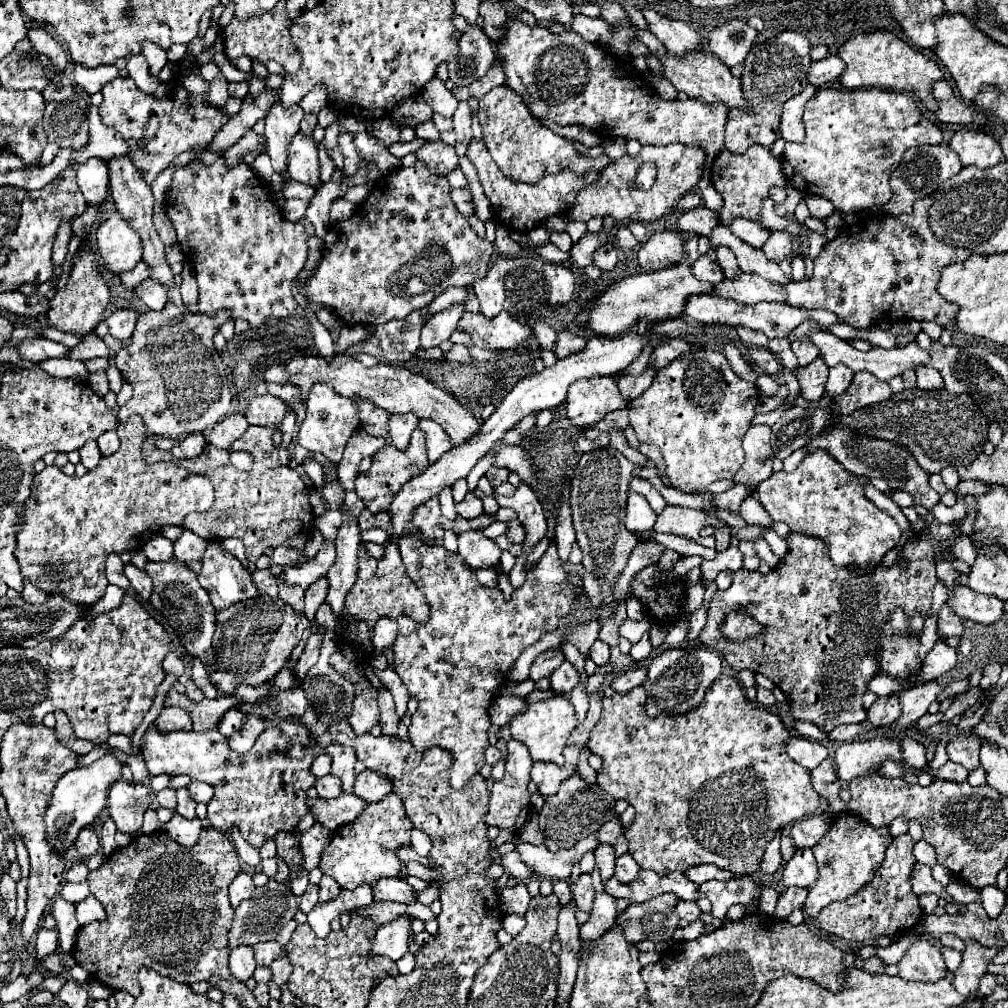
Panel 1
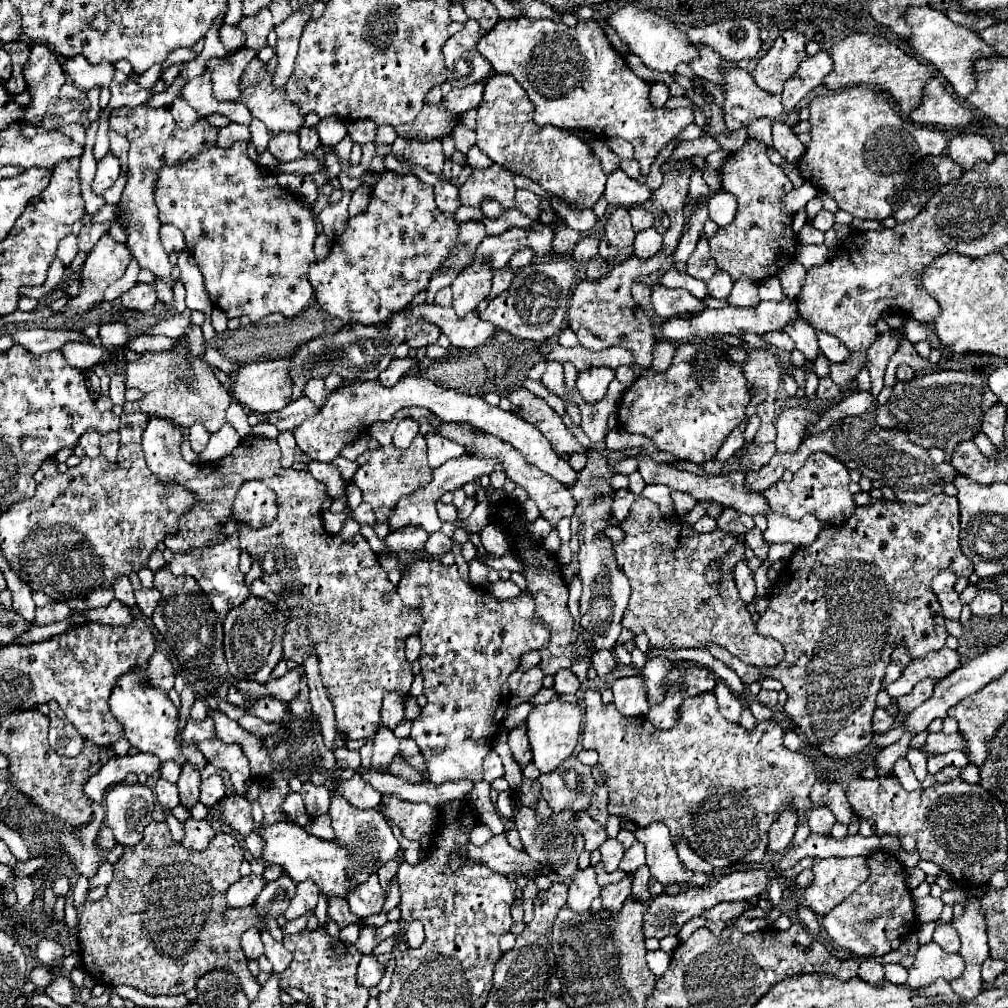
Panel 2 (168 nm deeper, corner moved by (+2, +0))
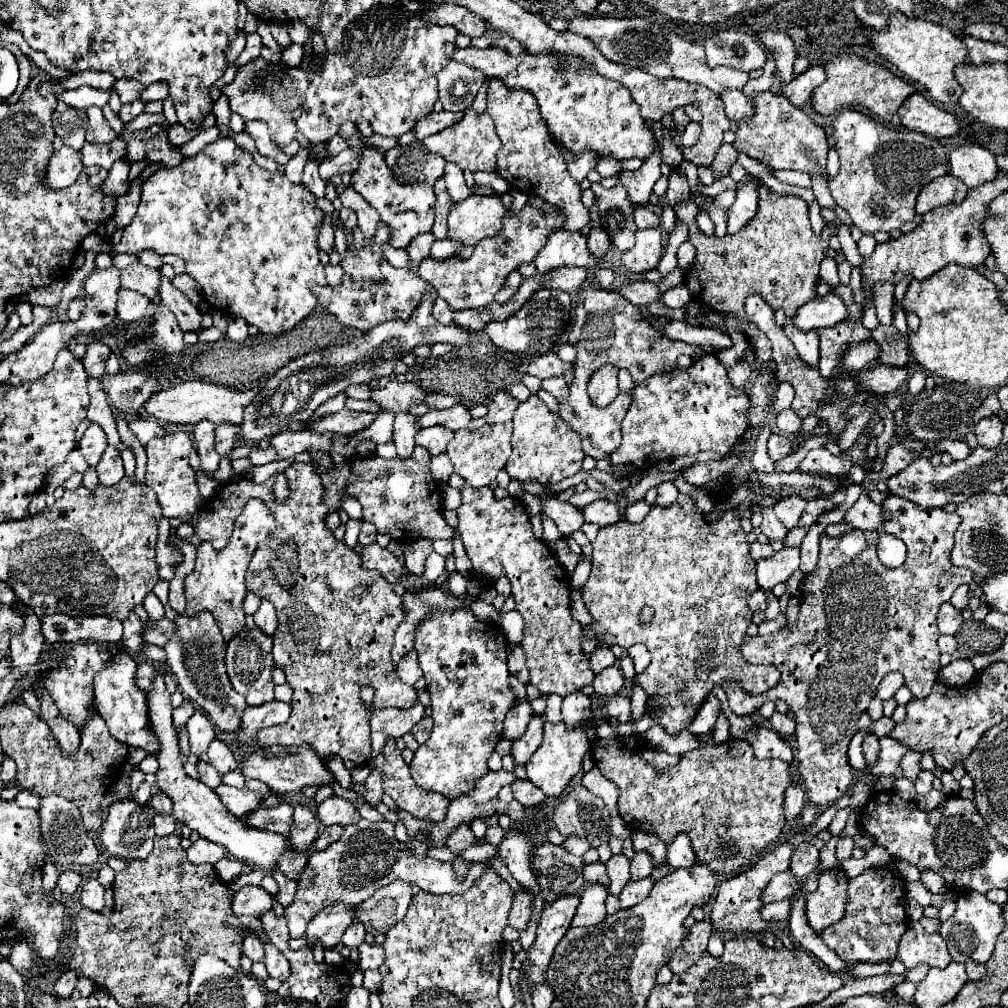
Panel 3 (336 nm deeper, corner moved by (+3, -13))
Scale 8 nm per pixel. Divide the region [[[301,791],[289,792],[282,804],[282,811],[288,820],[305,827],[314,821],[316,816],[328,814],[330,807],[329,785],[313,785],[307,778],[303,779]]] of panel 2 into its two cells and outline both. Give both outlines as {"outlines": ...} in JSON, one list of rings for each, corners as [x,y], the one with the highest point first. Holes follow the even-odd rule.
{"outlines":[[[[307,778],[303,779],[302,784],[300,793],[308,814],[314,817],[328,814],[330,807],[329,785],[313,785]]],[[[289,792],[287,798],[283,801],[282,811],[287,815],[288,820],[303,828],[314,821],[315,818],[306,811],[300,792]]]]}

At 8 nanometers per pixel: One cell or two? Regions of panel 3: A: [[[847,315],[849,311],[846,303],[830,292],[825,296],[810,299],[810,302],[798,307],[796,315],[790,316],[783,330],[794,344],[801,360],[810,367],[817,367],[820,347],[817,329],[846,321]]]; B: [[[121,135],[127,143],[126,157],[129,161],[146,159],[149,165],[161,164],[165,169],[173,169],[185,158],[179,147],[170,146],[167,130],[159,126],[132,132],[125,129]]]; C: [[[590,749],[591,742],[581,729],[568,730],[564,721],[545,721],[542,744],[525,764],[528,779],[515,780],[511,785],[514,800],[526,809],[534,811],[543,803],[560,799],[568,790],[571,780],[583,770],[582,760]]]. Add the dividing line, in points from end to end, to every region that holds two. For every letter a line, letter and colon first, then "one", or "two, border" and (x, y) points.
A: two, border (789, 322), (805, 330), (816, 329)
B: one
C: two, border (526, 779), (534, 783), (548, 800)

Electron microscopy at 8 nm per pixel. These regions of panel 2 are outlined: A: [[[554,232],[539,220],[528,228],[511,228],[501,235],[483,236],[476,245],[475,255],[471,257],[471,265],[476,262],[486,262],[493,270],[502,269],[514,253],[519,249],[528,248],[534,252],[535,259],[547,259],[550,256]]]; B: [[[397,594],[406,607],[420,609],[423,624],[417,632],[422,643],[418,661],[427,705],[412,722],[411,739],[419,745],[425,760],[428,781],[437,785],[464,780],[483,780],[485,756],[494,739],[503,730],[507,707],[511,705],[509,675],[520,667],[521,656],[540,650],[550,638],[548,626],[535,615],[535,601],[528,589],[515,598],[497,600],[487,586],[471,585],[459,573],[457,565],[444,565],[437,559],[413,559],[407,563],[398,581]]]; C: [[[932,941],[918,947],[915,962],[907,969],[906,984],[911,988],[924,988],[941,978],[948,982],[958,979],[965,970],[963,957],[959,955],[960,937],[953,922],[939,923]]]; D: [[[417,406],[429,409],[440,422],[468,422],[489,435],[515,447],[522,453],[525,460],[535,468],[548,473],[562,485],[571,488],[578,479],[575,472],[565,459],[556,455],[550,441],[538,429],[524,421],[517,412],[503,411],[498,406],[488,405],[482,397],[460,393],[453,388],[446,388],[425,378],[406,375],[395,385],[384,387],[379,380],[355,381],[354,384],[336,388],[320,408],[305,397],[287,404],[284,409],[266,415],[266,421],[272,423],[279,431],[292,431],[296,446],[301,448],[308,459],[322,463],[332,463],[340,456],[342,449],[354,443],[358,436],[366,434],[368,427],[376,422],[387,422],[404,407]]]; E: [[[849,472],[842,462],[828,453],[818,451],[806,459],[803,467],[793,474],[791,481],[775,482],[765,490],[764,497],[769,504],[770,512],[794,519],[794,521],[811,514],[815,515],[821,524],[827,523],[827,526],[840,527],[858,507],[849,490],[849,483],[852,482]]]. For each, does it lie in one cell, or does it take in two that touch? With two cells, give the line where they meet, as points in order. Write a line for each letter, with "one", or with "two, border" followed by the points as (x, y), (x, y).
A: one
B: one
C: two, border (932, 941), (949, 953), (957, 953)
D: two, border (318, 408), (313, 415), (303, 420), (292, 431)
E: one

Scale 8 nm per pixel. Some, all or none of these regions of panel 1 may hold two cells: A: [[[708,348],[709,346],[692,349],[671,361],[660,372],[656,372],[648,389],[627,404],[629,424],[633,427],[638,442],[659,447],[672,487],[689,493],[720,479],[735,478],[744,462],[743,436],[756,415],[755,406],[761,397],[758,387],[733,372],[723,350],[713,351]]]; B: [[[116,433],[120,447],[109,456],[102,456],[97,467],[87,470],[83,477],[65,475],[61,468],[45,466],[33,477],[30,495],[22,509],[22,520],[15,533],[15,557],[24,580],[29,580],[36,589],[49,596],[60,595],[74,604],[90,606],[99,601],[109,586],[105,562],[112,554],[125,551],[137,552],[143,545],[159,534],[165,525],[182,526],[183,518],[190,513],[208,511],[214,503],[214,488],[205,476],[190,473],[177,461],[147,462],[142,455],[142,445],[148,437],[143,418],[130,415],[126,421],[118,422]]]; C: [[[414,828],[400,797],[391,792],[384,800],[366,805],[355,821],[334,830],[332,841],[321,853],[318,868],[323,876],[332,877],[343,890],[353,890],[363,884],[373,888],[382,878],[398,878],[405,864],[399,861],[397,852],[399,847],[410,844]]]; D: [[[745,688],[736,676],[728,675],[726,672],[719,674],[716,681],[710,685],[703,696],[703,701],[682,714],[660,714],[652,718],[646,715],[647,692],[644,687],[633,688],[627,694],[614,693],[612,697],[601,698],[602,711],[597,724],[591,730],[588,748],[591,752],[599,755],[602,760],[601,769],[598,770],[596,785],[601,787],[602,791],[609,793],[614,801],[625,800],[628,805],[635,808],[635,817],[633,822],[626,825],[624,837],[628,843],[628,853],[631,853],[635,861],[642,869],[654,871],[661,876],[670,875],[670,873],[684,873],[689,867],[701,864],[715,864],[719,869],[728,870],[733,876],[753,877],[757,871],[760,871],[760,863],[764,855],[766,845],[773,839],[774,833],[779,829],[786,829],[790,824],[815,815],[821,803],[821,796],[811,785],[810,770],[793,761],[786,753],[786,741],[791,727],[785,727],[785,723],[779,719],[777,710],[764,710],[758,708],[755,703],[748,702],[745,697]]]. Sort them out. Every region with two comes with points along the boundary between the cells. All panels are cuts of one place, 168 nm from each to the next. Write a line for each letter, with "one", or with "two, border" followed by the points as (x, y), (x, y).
A: one
B: one
C: one
D: one

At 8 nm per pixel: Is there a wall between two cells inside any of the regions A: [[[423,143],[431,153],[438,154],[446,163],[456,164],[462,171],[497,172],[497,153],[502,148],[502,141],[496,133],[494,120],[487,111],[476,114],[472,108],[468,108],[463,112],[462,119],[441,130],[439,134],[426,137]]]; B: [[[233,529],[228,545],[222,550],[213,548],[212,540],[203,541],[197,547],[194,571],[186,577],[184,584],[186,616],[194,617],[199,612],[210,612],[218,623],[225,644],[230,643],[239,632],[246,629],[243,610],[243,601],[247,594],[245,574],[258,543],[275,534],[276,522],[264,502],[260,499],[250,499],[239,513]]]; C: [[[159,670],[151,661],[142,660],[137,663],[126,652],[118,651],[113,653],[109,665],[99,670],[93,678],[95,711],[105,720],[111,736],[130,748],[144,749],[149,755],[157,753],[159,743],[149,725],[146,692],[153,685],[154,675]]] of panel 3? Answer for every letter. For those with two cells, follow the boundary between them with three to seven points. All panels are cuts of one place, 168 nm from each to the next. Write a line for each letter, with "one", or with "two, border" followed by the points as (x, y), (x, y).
A: one
B: one
C: two, border (137, 663), (136, 675), (134, 677), (135, 684), (145, 692)

